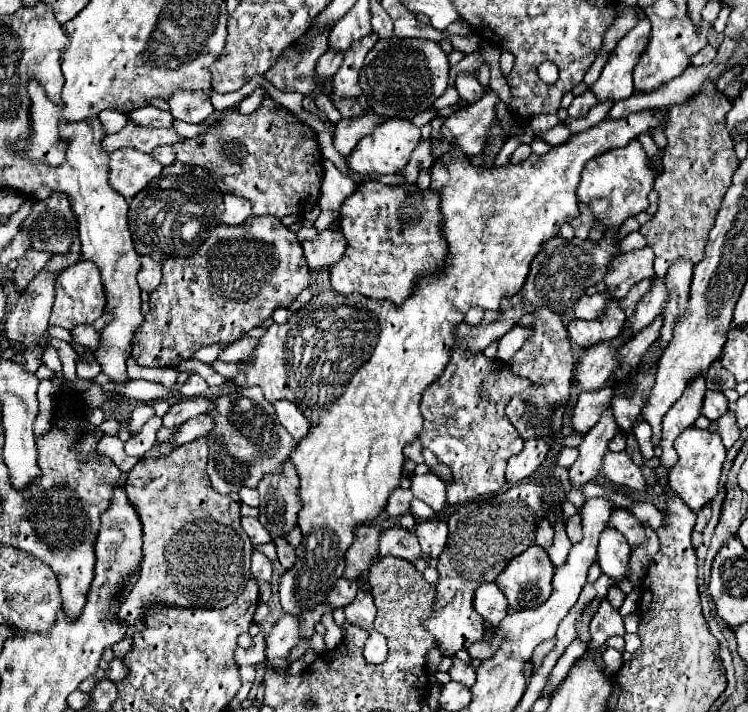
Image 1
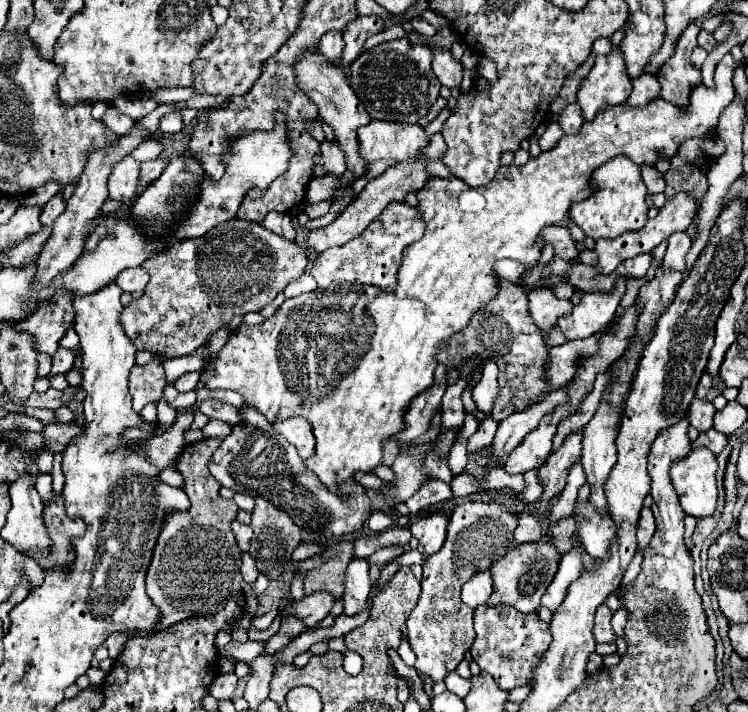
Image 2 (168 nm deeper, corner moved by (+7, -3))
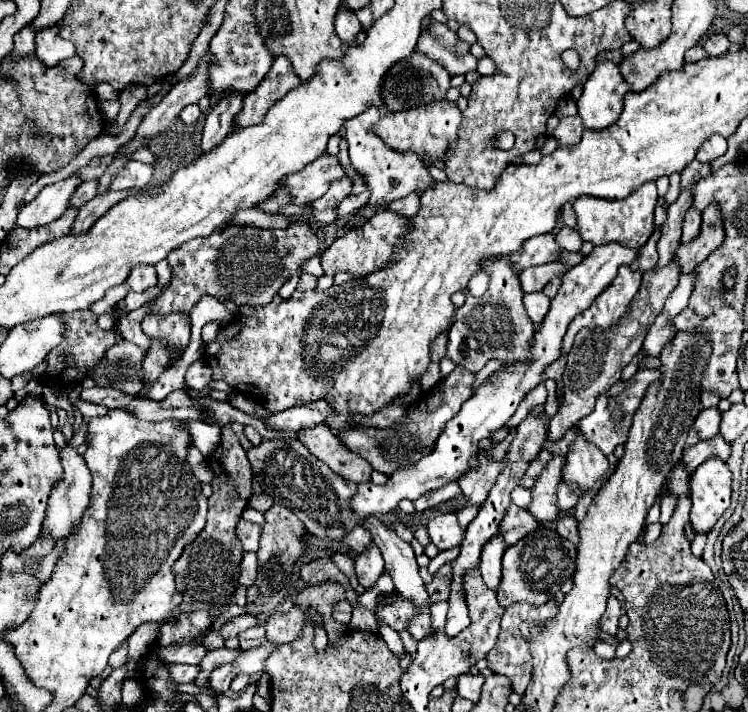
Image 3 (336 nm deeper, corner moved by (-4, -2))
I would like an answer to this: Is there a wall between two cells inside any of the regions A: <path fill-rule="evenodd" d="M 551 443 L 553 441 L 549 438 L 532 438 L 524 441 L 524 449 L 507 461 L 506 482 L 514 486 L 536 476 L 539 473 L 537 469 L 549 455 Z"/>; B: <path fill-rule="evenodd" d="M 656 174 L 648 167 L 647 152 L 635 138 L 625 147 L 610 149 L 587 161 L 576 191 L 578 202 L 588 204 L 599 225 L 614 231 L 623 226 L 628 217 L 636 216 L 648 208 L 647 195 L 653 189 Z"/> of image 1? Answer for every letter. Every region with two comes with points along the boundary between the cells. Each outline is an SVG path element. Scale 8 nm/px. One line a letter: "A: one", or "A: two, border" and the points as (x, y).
A: one
B: one

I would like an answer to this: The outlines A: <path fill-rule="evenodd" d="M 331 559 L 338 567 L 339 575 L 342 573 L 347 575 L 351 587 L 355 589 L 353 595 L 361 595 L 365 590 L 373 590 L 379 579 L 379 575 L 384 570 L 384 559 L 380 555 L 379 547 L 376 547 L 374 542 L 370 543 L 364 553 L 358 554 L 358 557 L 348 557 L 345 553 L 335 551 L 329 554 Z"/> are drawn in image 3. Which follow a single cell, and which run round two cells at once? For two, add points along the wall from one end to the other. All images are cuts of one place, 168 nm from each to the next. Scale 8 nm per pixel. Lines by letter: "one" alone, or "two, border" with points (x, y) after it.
A: two, border (354, 558), (353, 567), (357, 581), (365, 589)

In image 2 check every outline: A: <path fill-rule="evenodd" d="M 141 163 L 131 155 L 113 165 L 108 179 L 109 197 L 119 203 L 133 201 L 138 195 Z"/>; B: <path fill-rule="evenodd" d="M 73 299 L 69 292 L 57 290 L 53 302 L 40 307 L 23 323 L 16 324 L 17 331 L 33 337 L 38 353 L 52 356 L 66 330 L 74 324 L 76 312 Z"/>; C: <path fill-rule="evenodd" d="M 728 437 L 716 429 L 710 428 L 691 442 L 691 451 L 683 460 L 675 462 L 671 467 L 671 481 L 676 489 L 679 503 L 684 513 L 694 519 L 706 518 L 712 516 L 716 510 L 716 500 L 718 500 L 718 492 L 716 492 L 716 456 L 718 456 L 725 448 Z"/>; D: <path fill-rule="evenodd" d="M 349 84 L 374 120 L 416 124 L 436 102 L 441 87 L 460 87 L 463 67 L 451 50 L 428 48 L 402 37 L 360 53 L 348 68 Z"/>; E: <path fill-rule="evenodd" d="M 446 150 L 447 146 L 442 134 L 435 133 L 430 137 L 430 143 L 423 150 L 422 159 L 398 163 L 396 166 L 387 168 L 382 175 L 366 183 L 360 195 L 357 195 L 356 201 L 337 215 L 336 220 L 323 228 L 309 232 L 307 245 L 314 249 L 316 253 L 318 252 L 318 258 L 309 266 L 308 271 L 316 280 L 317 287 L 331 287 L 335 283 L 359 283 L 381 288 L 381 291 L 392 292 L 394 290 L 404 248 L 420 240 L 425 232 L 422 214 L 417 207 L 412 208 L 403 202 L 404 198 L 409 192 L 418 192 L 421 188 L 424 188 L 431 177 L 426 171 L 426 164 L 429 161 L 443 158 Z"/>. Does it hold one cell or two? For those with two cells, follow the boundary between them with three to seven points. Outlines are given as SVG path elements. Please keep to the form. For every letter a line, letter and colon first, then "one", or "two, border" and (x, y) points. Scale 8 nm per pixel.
A: one
B: one
C: two, border (691, 449), (698, 446), (707, 447), (716, 455)
D: two, border (432, 50), (431, 68), (437, 80), (443, 86)
E: two, border (402, 201), (392, 201), (389, 203), (357, 236), (346, 243), (327, 247), (318, 253)

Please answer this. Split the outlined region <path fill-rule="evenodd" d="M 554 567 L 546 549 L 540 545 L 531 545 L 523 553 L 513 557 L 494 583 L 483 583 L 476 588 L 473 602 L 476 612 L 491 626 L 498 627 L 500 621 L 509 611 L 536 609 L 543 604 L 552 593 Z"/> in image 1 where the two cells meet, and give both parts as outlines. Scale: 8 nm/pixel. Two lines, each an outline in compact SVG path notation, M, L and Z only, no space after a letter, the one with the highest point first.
M534 544L523 553L513 557L494 583L504 593L504 597L510 606L510 611L520 611L536 609L536 606L543 604L550 597L553 576L554 567L551 564L551 560L549 560L546 549Z
M483 583L476 588L474 598L474 607L480 617L491 626L498 627L500 621L508 615L510 606L504 593L495 583Z

